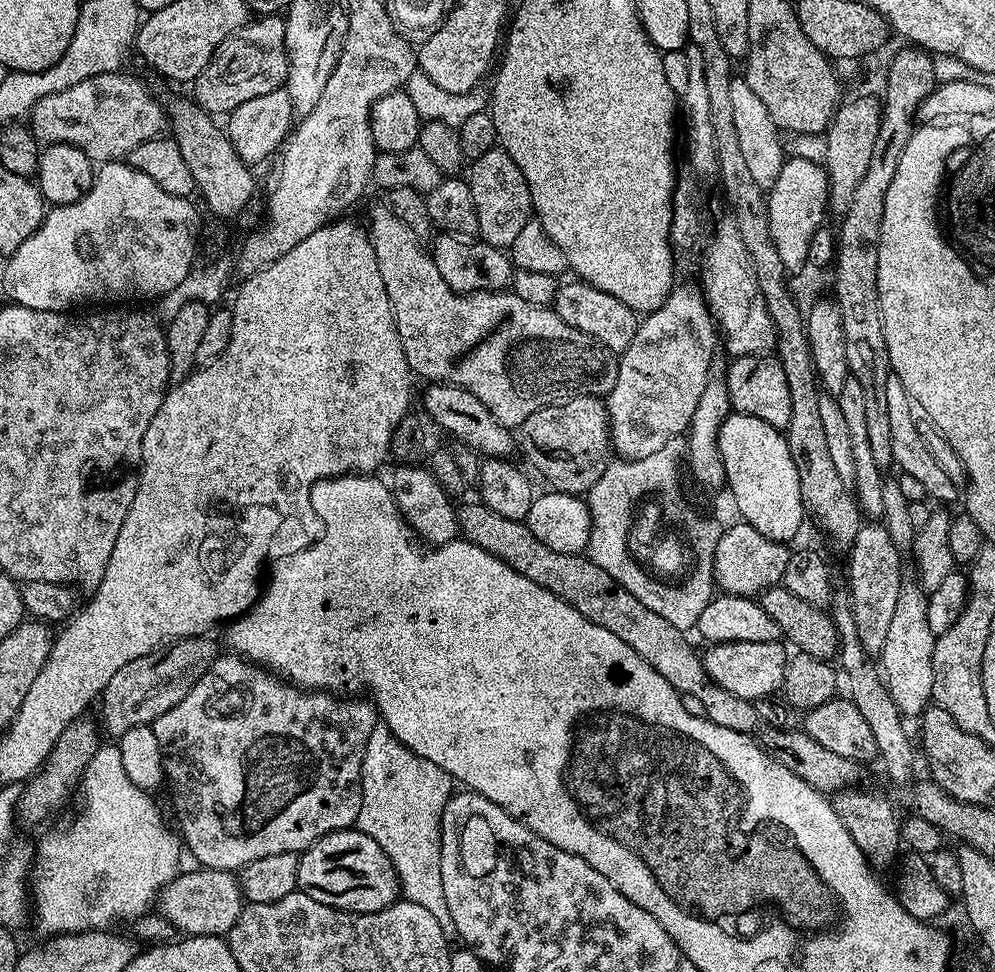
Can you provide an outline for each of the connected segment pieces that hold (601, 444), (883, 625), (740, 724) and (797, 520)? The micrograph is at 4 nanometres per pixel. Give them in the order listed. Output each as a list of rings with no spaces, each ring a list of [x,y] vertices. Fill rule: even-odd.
[[[575,396],[573,400],[566,400],[558,404],[547,404],[544,408],[534,410],[534,414],[530,414],[530,418],[526,418],[526,422],[518,425],[518,448],[524,451],[524,456],[540,471],[540,476],[544,480],[549,480],[551,487],[558,492],[570,492],[573,494],[586,494],[594,486],[594,482],[598,482],[598,478],[604,473],[605,468],[610,463],[610,437],[608,434],[608,409],[605,401],[599,396]]]
[[[868,522],[861,525],[848,549],[848,580],[850,603],[859,641],[869,656],[878,656],[885,645],[891,619],[898,602],[898,590],[904,583],[902,577],[901,551],[893,544],[890,534],[882,524]]]
[[[479,502],[464,505],[461,503],[458,515],[460,517],[460,536],[463,539],[494,554],[502,562],[506,562],[506,566],[510,566],[518,574],[530,578],[530,582],[538,582],[538,586],[542,586],[542,590],[550,590],[550,594],[554,594],[562,602],[574,606],[574,610],[578,610],[578,614],[582,614],[582,618],[586,618],[598,626],[603,626],[604,629],[610,630],[610,634],[622,638],[622,642],[626,642],[626,646],[630,646],[630,650],[634,650],[634,654],[638,654],[651,668],[658,670],[658,674],[662,674],[662,678],[666,678],[666,682],[670,682],[670,686],[674,686],[677,692],[694,694],[694,698],[701,700],[709,720],[714,721],[718,726],[726,726],[726,730],[738,730],[738,734],[746,734],[751,737],[757,735],[756,731],[761,731],[762,725],[755,703],[738,698],[734,694],[722,690],[722,686],[718,686],[714,681],[709,680],[707,674],[704,673],[703,659],[688,645],[688,640],[684,637],[687,635],[681,629],[670,626],[670,622],[666,622],[666,618],[654,614],[654,610],[646,610],[646,606],[642,606],[642,602],[638,602],[638,598],[634,598],[634,594],[630,594],[618,582],[614,582],[614,578],[610,578],[610,574],[606,574],[606,570],[602,570],[602,566],[598,566],[593,560],[589,560],[587,555],[550,550],[550,546],[542,546],[542,542],[538,542],[538,538],[534,538],[534,534],[530,534],[525,521],[502,518],[502,514],[494,514],[494,510],[490,510]]]
[[[732,412],[720,427],[718,450],[722,454],[722,466],[726,470],[726,488],[727,491],[732,491],[732,500],[740,511],[739,519],[754,526],[758,534],[766,534],[766,538],[774,542],[792,542],[806,521],[806,513],[802,490],[798,486],[798,466],[794,466],[794,458],[790,458],[787,435],[781,429],[770,426],[770,422],[762,422],[762,418]]]

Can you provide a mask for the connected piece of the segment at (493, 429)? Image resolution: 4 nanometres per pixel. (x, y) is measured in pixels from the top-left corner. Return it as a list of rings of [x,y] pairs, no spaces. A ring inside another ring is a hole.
[[[432,382],[427,387],[424,392],[424,408],[429,416],[427,419],[432,419],[442,431],[449,432],[456,439],[454,441],[472,448],[484,458],[508,458],[513,455],[513,433],[502,422],[498,422],[490,410],[486,410],[486,406],[482,406],[474,394],[447,382]]]

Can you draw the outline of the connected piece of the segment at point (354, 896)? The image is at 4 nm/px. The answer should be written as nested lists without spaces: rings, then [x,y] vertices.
[[[355,826],[320,836],[299,853],[296,887],[314,898],[314,902],[322,902],[326,906],[334,906],[347,912],[377,912],[395,904],[401,895],[400,880],[396,877],[390,858],[386,858],[386,850],[382,850],[382,846],[378,846],[378,842],[370,838],[370,834],[362,834]]]

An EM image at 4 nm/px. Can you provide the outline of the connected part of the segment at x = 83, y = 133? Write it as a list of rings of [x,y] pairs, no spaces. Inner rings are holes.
[[[124,70],[102,73],[86,78],[68,89],[42,97],[30,111],[30,127],[36,139],[48,144],[69,144],[81,148],[93,162],[108,164],[112,160],[123,161],[142,142],[157,139],[166,128],[166,108],[152,97],[152,92],[136,76],[127,76]]]

